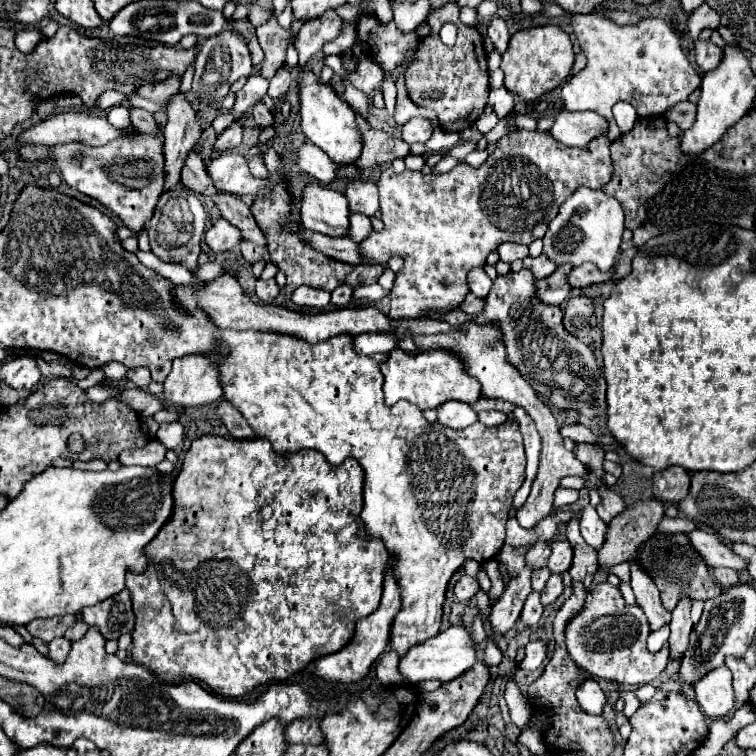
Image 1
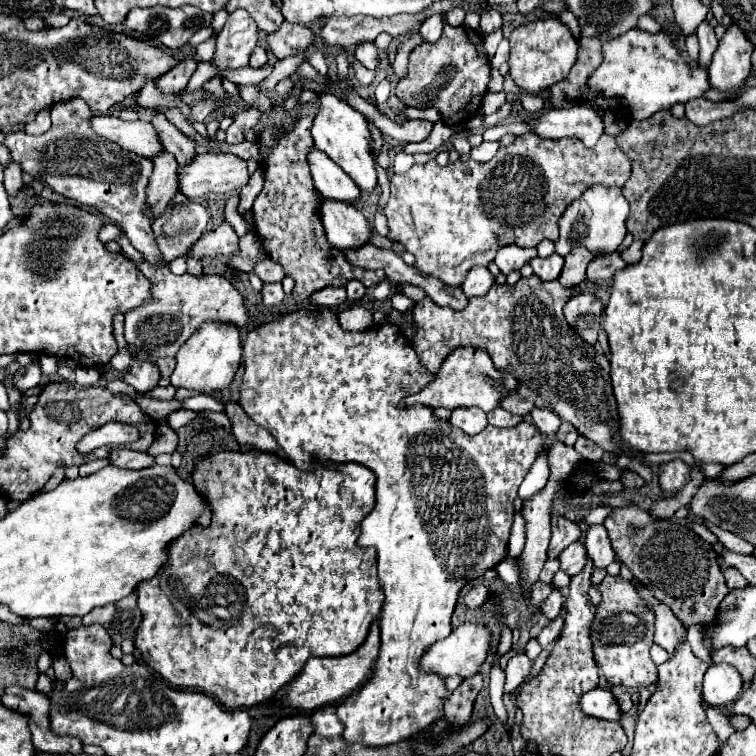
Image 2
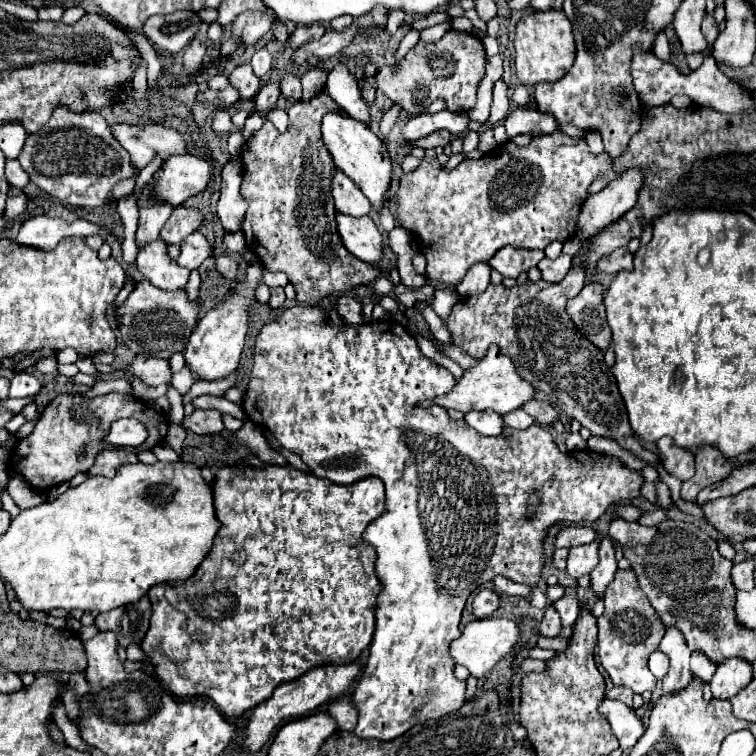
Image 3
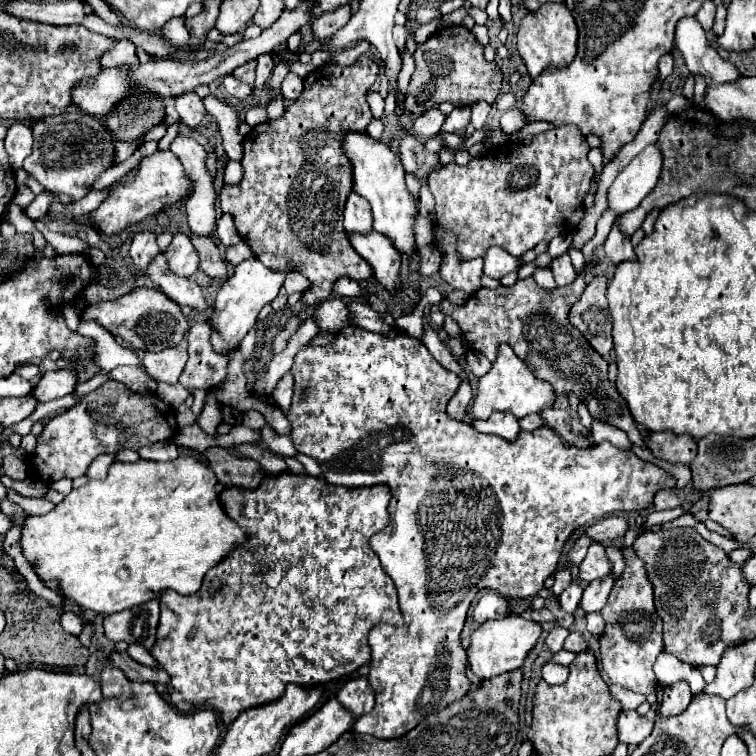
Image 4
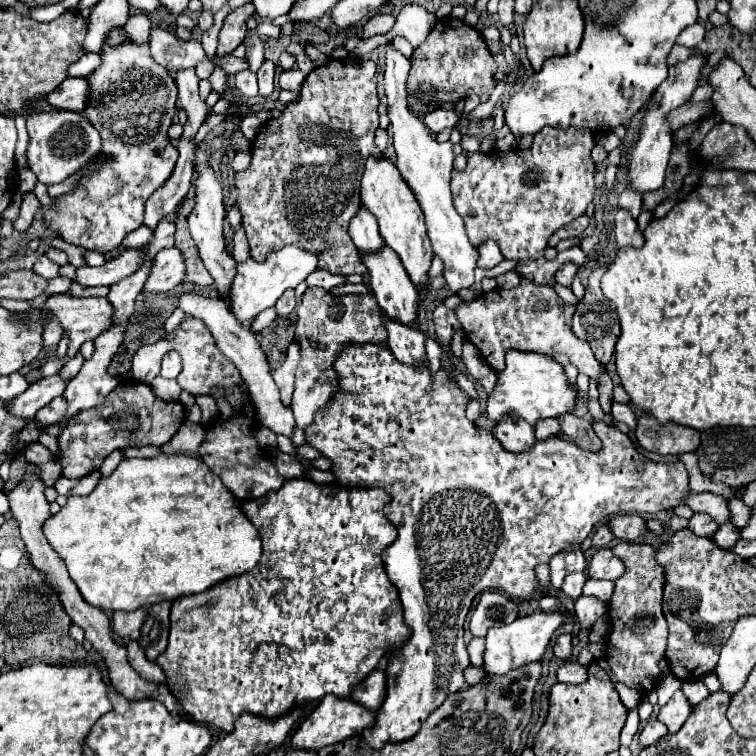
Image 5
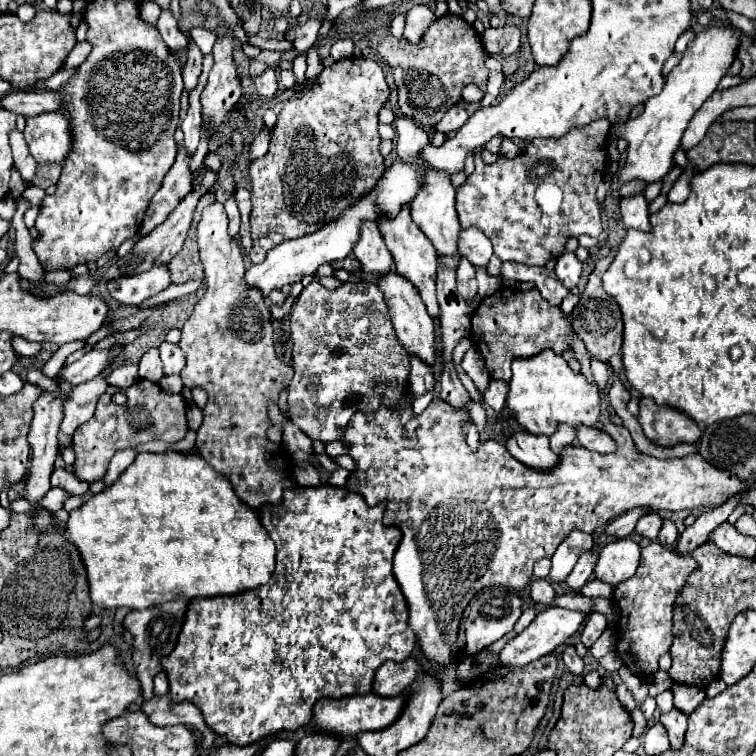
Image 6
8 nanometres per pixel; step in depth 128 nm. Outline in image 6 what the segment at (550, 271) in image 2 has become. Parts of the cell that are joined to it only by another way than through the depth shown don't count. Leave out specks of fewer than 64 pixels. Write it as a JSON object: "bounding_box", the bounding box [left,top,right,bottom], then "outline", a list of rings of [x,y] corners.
{"bounding_box":[556,252,582,290],"outline":[[[564,252],[564,254],[558,258],[558,262],[556,262],[556,276],[558,276],[558,280],[560,280],[568,290],[572,290],[572,288],[578,284],[580,272],[582,272],[582,262],[576,258],[576,254]]]}

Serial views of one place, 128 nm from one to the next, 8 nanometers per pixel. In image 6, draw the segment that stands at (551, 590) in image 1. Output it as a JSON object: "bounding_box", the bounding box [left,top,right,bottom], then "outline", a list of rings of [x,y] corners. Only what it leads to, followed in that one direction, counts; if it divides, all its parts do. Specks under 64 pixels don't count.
{"bounding_box":[562,646,584,674],"outline":[[[566,646],[564,648],[564,652],[562,652],[562,662],[566,664],[566,668],[570,670],[570,672],[574,672],[574,674],[582,674],[582,670],[584,670],[584,662],[582,662],[582,658],[576,654],[576,650],[574,650],[574,646]]]}

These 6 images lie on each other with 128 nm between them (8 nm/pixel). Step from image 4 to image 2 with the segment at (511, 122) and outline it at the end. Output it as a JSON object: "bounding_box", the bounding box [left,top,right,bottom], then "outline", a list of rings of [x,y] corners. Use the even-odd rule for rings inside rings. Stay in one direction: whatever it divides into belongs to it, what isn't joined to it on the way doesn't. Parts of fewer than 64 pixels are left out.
{"bounding_box":[470,106,604,162],"outline":[[[572,106],[550,110],[532,124],[534,134],[542,138],[580,138],[584,146],[592,148],[604,132],[602,118],[588,106]],[[483,141],[479,146],[472,148],[470,157],[478,162],[488,162],[496,155],[499,147],[498,141]]]}

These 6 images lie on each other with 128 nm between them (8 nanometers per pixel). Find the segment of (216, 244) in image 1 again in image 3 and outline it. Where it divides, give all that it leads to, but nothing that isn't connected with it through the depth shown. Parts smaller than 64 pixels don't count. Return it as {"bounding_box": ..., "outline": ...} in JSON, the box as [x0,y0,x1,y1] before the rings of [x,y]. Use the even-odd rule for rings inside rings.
{"bounding_box":[178,230,246,270],"outline":[[[238,230],[238,232],[226,232],[224,238],[222,238],[222,248],[226,252],[232,252],[232,254],[240,254],[246,250],[246,240],[244,240],[244,234]],[[192,232],[180,246],[178,264],[188,270],[196,270],[208,256],[212,256],[212,246],[208,240],[200,232]]]}

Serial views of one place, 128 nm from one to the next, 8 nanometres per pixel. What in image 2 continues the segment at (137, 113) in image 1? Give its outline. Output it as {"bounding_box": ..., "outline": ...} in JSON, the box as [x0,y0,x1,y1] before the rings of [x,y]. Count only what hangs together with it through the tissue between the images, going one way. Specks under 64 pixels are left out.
{"bounding_box":[152,114,196,168],"outline":[[[156,114],[152,118],[152,126],[156,128],[160,142],[164,144],[164,150],[174,154],[180,168],[184,168],[184,164],[192,162],[196,156],[196,144],[192,140],[188,140],[174,124],[170,124],[164,114]]]}

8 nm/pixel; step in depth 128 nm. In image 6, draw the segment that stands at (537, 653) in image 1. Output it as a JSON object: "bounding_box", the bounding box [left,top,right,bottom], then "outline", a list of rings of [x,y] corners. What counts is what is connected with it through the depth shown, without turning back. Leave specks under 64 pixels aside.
{"bounding_box":[564,552,598,592],"outline":[[[594,552],[582,554],[580,560],[578,560],[578,564],[574,566],[574,570],[568,574],[568,578],[564,582],[566,588],[578,592],[590,580],[590,576],[594,572],[594,566],[596,566],[596,560],[598,560],[598,554],[594,554]]]}

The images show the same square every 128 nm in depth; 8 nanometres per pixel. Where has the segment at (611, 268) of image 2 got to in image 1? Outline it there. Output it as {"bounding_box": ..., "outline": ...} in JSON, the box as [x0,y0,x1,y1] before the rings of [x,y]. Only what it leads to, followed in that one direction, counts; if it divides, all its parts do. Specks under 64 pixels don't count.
{"bounding_box":[568,264,614,296],"outline":[[[582,264],[582,266],[578,266],[578,268],[572,268],[572,272],[568,272],[568,284],[572,284],[570,296],[574,296],[576,290],[582,288],[582,286],[610,280],[612,274],[614,274],[614,270],[610,270],[610,272],[600,272],[594,264]]]}

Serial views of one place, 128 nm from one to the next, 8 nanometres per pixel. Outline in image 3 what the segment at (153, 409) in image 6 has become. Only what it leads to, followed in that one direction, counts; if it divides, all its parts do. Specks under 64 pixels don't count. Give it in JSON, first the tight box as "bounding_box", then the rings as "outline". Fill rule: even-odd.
{"bounding_box":[14,394,168,488],"outline":[[[58,394],[48,406],[46,410],[42,412],[38,424],[34,426],[34,430],[26,436],[26,438],[20,438],[14,446],[14,474],[20,476],[22,480],[26,480],[28,484],[32,484],[34,488],[52,488],[64,480],[70,480],[74,478],[78,472],[86,472],[92,464],[94,464],[94,458],[96,454],[102,450],[102,438],[108,434],[108,428],[114,420],[118,418],[136,418],[140,420],[146,430],[148,430],[148,438],[146,442],[142,444],[142,448],[138,450],[150,450],[154,448],[164,436],[166,436],[166,428],[168,428],[168,420],[166,416],[154,412],[152,408],[148,408],[148,404],[142,404],[138,402],[134,396],[124,396],[124,394],[106,394],[106,396],[94,396],[94,398],[86,398],[82,394]],[[92,442],[92,448],[86,448],[86,458],[84,460],[78,460],[78,452],[82,450],[84,444],[90,444]]]}

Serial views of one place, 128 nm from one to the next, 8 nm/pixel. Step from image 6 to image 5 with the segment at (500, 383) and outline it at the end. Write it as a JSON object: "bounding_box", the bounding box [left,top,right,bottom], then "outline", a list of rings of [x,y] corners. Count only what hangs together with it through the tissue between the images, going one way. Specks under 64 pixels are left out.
{"bounding_box":[462,342,496,392],"outline":[[[464,342],[462,362],[464,362],[468,374],[470,374],[472,378],[476,378],[476,380],[484,386],[486,392],[490,392],[492,386],[494,386],[494,382],[496,382],[496,374],[494,374],[494,370],[492,370],[486,362],[482,362],[480,352],[478,352],[478,348],[474,348],[474,344]]]}

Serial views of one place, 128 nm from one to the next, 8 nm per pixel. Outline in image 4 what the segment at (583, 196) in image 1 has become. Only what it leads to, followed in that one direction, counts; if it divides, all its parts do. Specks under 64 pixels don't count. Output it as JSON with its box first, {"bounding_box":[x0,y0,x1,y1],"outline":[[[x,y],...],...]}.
{"bounding_box":[608,144,662,214],"outline":[[[650,144],[644,148],[608,188],[608,210],[618,214],[634,210],[644,196],[656,186],[662,170],[662,154]]]}

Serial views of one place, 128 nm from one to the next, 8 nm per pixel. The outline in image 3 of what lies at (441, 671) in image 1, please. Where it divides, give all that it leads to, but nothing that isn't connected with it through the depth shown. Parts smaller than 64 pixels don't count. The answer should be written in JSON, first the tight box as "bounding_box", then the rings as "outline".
{"bounding_box":[450,618,518,678],"outline":[[[482,618],[482,620],[472,620],[464,626],[460,638],[452,640],[450,644],[450,656],[454,660],[454,664],[462,664],[470,670],[472,676],[482,678],[486,672],[490,672],[496,662],[506,656],[516,644],[518,644],[518,624],[514,620],[508,618]]]}

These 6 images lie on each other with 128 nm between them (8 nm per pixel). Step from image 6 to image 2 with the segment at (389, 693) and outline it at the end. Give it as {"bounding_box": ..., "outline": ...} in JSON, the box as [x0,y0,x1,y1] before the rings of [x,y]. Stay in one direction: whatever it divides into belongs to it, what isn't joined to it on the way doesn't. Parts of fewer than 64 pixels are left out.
{"bounding_box":[312,704,342,738],"outline":[[[332,704],[322,706],[312,712],[312,728],[314,728],[314,734],[324,736],[324,738],[332,738],[342,732],[342,724],[336,718],[336,710]]]}

